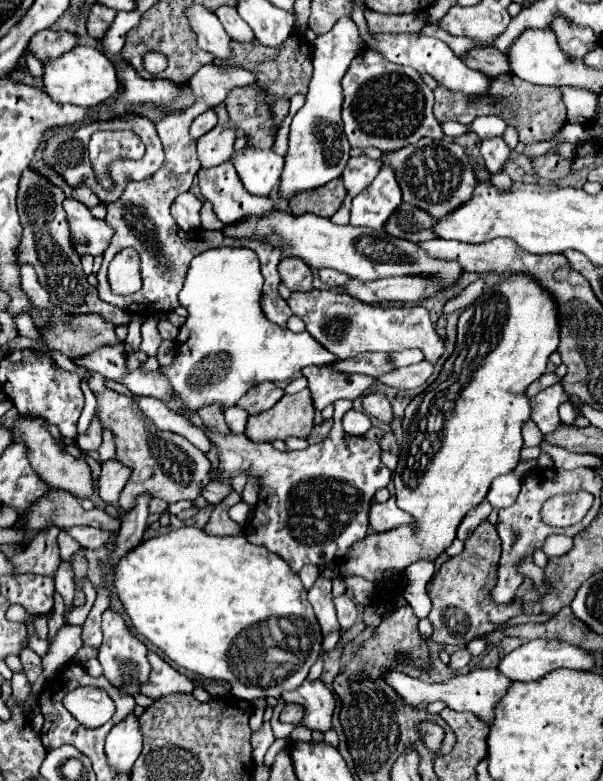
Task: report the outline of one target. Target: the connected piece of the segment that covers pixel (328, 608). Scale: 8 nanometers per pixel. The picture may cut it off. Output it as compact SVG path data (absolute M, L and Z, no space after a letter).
M318 577L314 587L308 591L308 601L314 607L316 619L322 627L322 635L328 635L332 631L340 631L340 623L336 619L336 609L332 603L332 581L326 577Z

